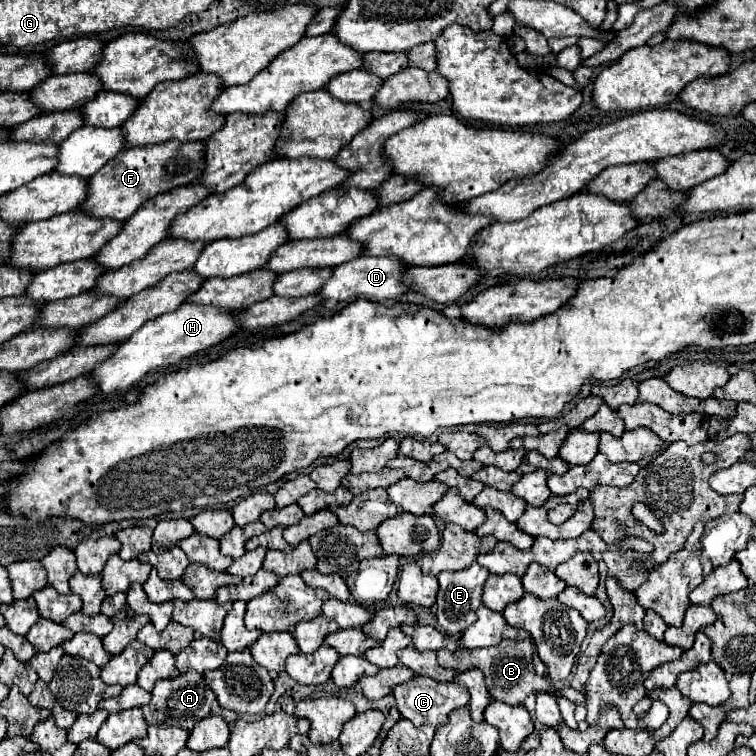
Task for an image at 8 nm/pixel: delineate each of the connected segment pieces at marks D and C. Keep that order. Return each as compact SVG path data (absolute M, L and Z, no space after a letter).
M361 256L335 266L331 280L319 292L325 300L343 302L353 302L359 296L367 300L399 300L399 296L411 290L409 284L401 284L401 276L397 276L401 268L407 268L407 264L401 264L401 260L389 260L389 256Z
M415 676L413 680L399 684L393 690L393 696L397 700L397 708L399 708L401 716L411 720L417 726L423 726L423 724L441 726L441 724L445 724L449 712L463 708L469 702L469 692L467 692L467 688L459 686L459 682L437 682L429 676Z

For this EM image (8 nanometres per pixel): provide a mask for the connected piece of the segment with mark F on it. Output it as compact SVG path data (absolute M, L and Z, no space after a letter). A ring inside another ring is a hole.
M171 140L169 144L153 144L153 148L129 148L89 178L89 198L81 204L81 210L95 218L127 220L145 200L165 190L193 184L201 176L201 152L205 152L205 142L201 140L193 144L177 144L177 140Z

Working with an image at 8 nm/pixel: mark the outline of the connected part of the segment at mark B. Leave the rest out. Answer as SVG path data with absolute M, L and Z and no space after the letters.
M503 640L497 646L491 648L479 648L479 650L439 650L437 652L437 660L443 668L451 668L451 670L471 670L471 668L481 668L485 672L485 682L489 688L489 694L493 696L493 700L501 700L505 704L511 706L519 706L523 704L523 700L533 694L533 692L551 692L557 696L563 720L567 722L569 728L577 728L577 720L573 718L575 714L575 702L569 702L565 698L561 698L557 694L557 690L551 688L551 684L547 682L545 676L537 676L533 672L533 644L529 640Z

